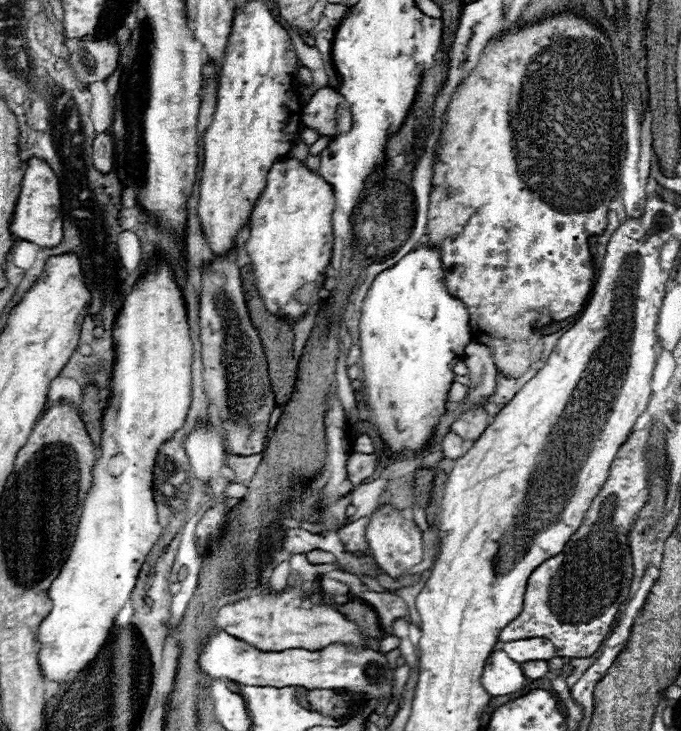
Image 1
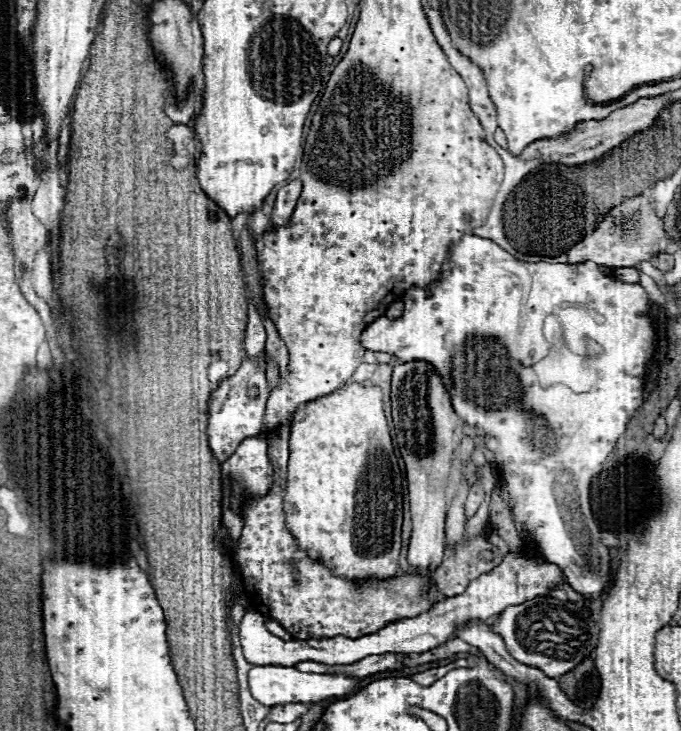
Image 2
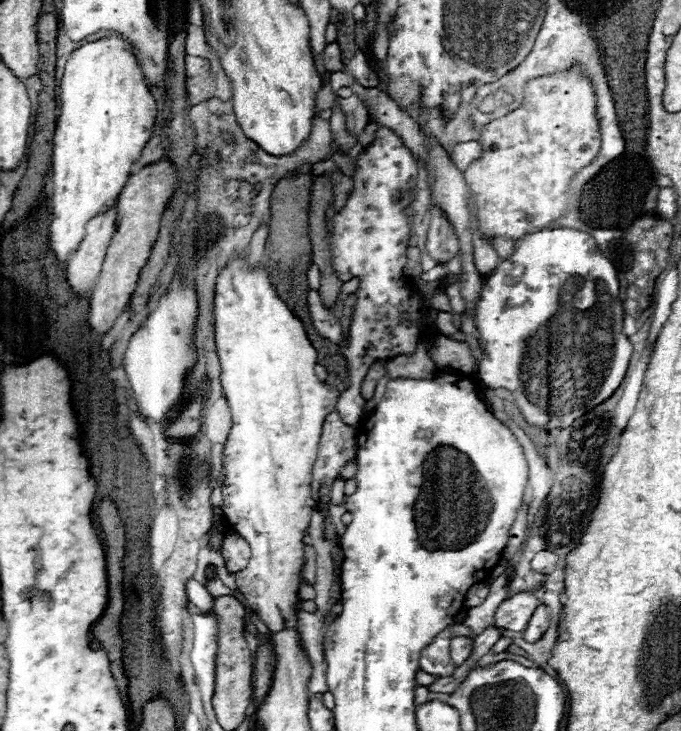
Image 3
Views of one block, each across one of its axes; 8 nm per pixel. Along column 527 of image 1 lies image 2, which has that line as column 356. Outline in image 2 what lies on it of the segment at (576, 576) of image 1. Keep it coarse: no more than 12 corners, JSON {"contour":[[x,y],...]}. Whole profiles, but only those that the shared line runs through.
{"contour":[[290,426],[274,486],[244,506],[234,564],[292,638],[360,638],[444,600],[418,574],[356,586],[284,528]]}

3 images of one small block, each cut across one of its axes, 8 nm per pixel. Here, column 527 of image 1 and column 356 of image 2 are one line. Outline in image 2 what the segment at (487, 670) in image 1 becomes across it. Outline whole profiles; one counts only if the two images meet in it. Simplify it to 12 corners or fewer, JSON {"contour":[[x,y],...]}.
{"contour":[[252,666],[252,696],[264,706],[342,698],[360,678]]}

